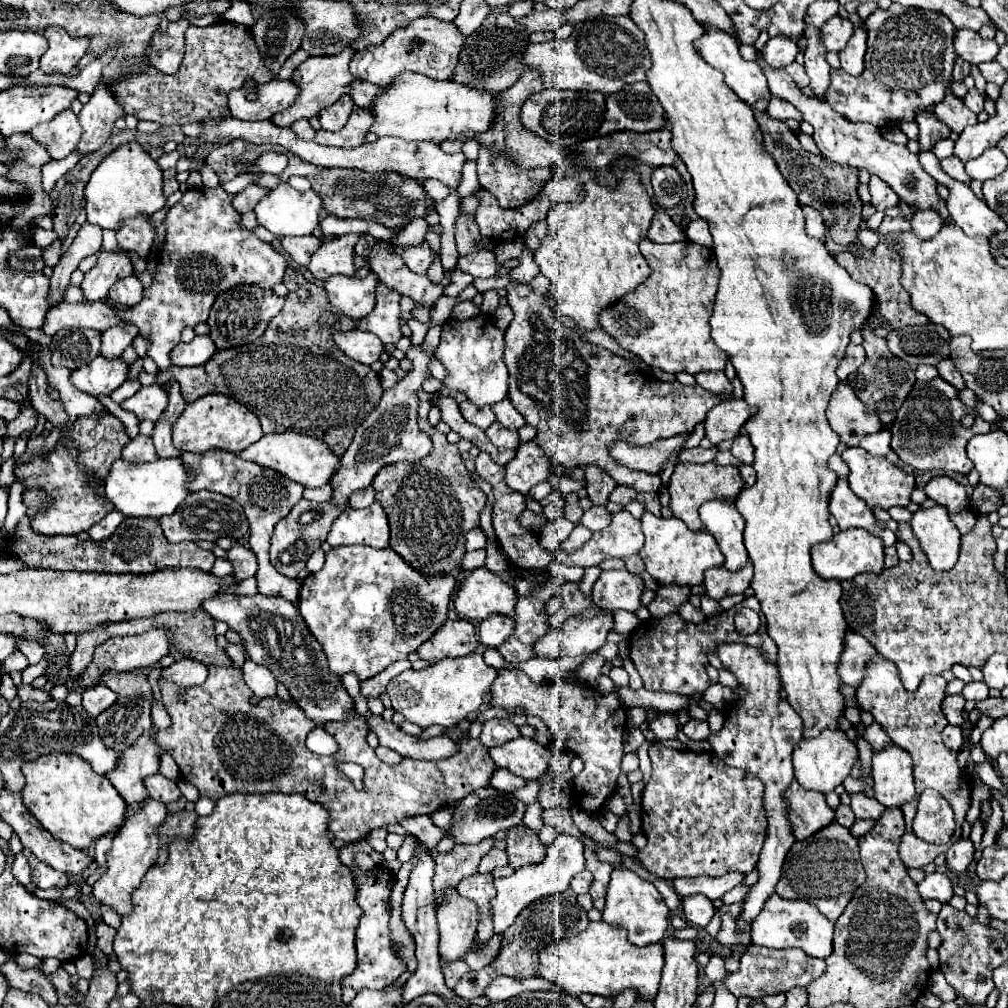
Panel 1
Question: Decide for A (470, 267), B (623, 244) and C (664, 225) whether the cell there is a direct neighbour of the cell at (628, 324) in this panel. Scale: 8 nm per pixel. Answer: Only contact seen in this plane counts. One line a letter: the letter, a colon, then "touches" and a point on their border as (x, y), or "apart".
A: apart
B: touches (635, 287)
C: touches (664, 243)

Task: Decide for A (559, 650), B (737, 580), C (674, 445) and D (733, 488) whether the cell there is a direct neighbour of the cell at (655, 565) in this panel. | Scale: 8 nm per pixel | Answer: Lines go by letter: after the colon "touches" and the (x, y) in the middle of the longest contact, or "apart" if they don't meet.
A: apart
B: touches (708, 569)
C: apart
D: touches (687, 525)

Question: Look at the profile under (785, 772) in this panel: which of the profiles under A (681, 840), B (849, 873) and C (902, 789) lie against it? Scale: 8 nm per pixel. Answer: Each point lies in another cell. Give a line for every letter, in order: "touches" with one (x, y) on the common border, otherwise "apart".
A: touches (761, 797)
B: touches (783, 865)
C: apart

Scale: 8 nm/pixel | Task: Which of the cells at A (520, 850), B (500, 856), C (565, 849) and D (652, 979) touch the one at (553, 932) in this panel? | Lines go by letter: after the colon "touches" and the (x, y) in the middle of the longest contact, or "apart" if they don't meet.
A: apart
B: apart
C: touches (519, 913)
D: touches (555, 941)

